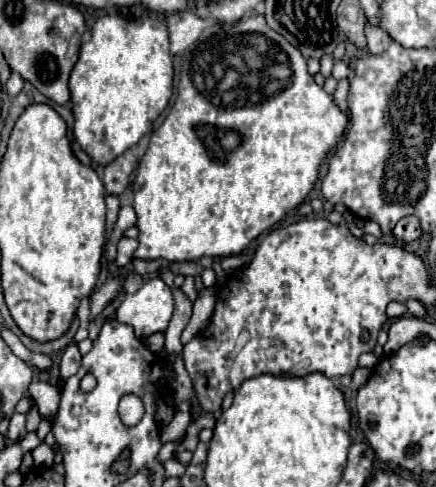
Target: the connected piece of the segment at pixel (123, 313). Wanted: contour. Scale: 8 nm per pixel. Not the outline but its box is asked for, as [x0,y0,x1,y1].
[117,278,173,338]

